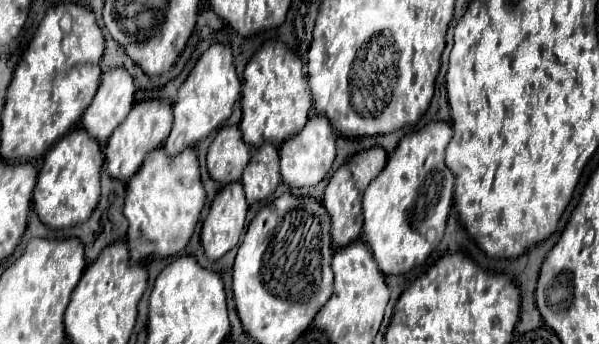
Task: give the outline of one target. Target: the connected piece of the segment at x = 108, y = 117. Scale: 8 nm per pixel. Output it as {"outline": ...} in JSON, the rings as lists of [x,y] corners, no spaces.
{"outline":[[[111,69],[103,73],[97,95],[81,119],[83,129],[95,141],[105,143],[113,129],[129,115],[135,103],[133,95],[133,77],[125,69]]]}

